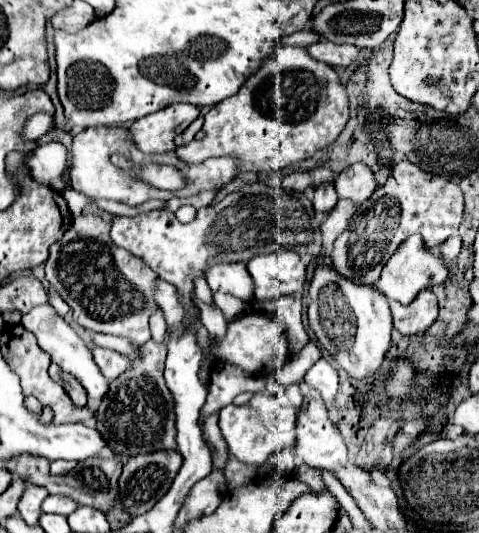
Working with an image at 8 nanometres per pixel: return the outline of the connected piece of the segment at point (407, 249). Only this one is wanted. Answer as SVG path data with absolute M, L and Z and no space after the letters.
M414 234L386 262L386 266L382 268L382 276L376 282L376 290L380 294L384 294L388 300L396 300L396 302L406 306L406 304L410 304L414 300L418 290L442 284L446 278L448 278L448 266L444 264L444 260L440 256L432 254L430 250L424 250L420 234Z

